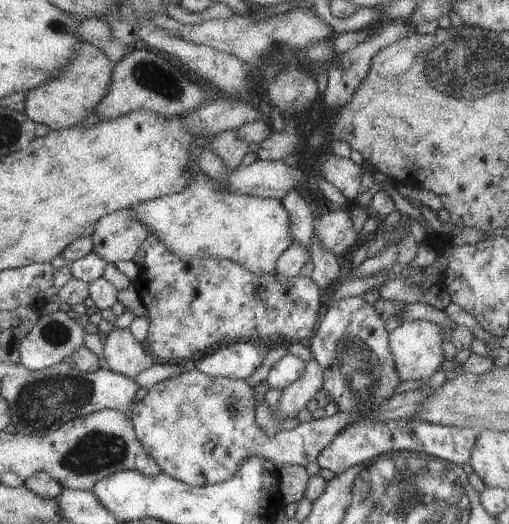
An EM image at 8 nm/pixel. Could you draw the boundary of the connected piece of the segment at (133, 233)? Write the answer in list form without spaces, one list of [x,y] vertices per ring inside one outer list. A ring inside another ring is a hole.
[[[133,208],[121,209],[102,216],[95,223],[95,230],[90,236],[93,240],[93,252],[96,252],[106,262],[132,260],[137,250],[147,240],[151,230],[133,220]]]

